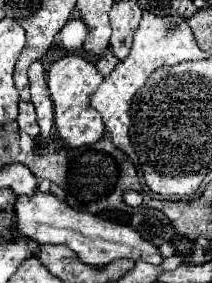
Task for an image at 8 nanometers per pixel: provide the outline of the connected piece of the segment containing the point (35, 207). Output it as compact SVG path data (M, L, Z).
M36 193L32 199L20 195L16 197L16 233L22 237L30 237L34 241L38 241L40 245L50 243L50 245L66 245L70 247L80 261L88 263L88 265L106 265L112 263L114 259L142 259L148 263L158 265L162 261L160 251L148 243L146 239L142 239L132 227L122 225L122 223L112 223L108 219L102 219L98 215L92 213L80 213L74 211L72 207L68 207L66 201L60 201L58 197L54 197L52 193Z

